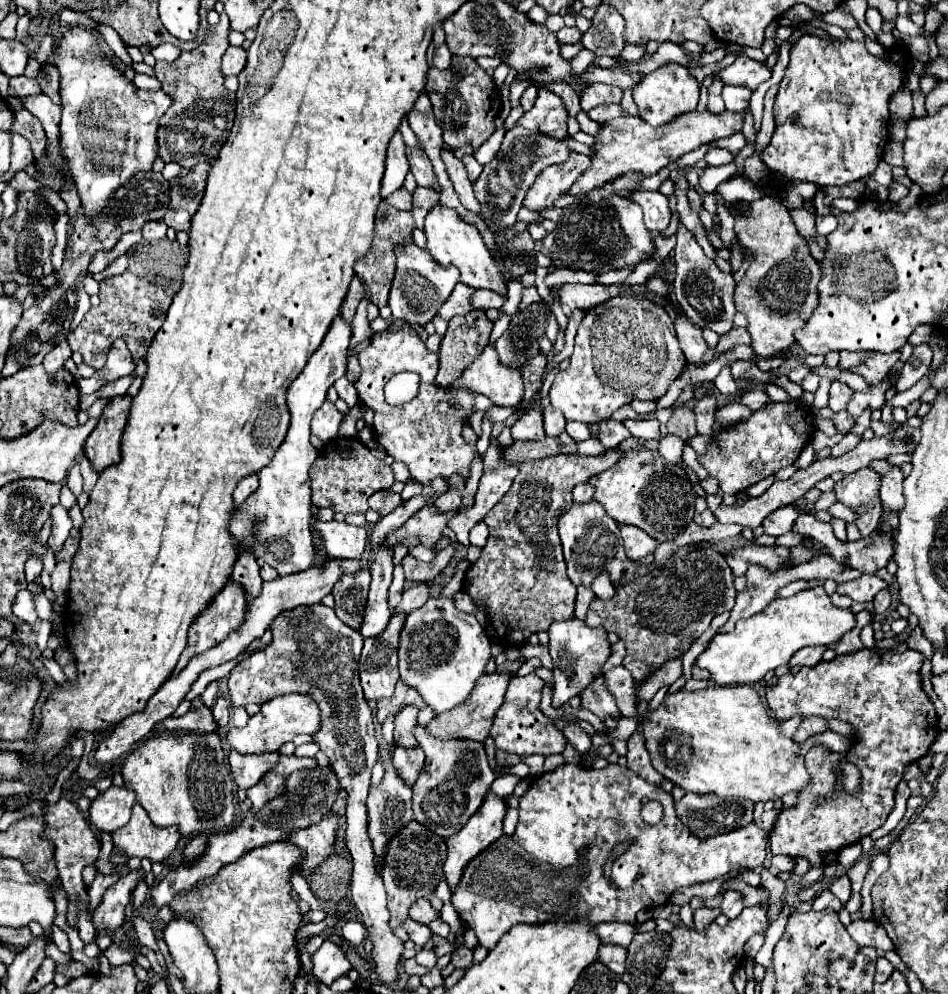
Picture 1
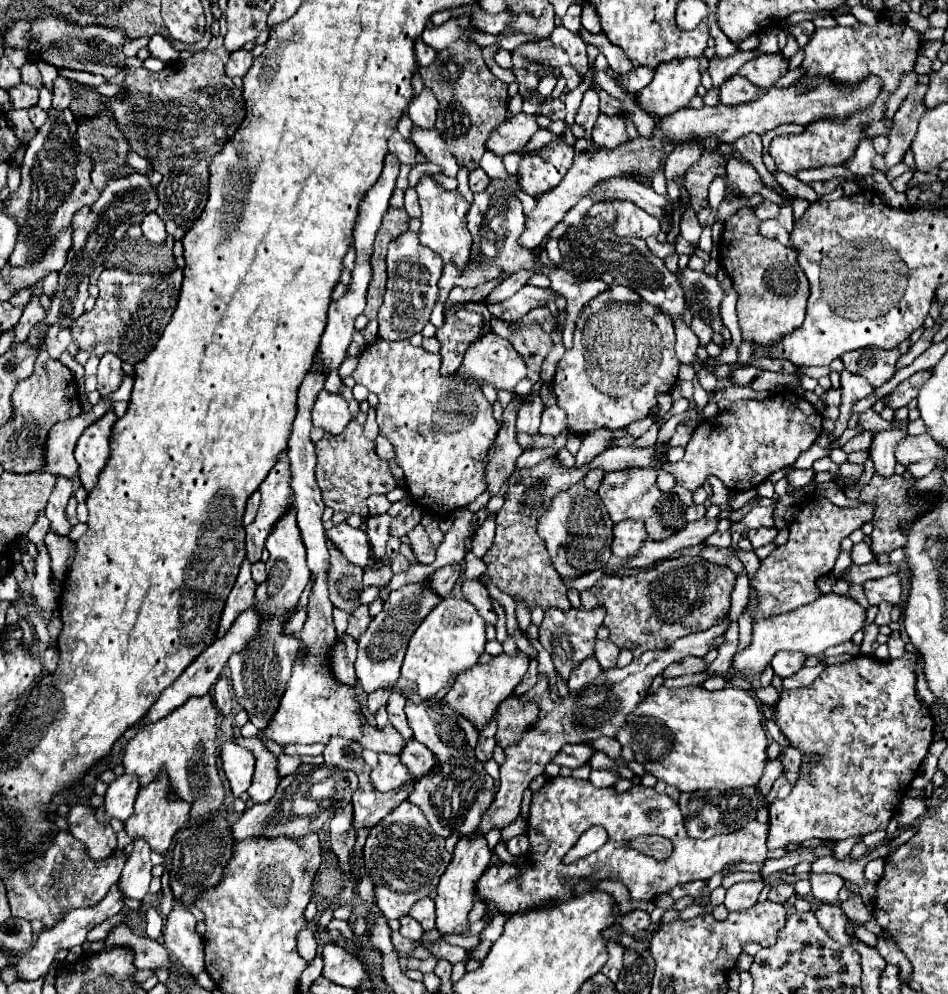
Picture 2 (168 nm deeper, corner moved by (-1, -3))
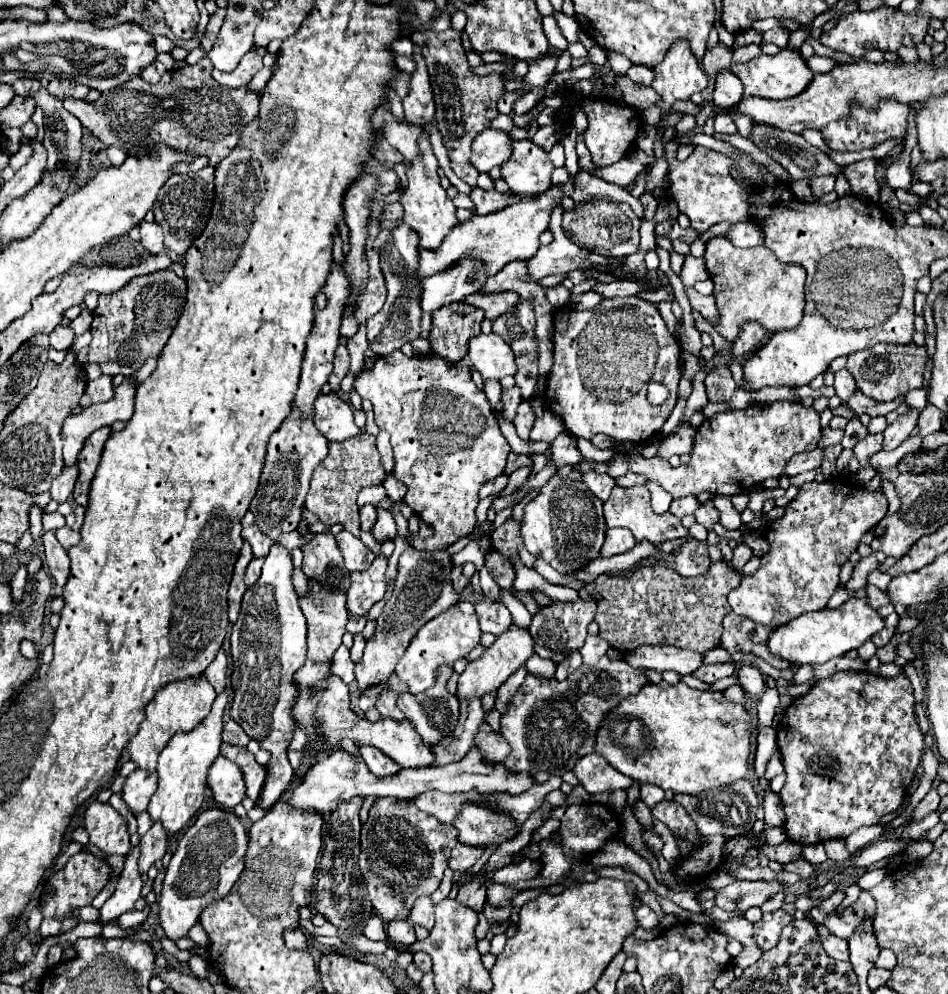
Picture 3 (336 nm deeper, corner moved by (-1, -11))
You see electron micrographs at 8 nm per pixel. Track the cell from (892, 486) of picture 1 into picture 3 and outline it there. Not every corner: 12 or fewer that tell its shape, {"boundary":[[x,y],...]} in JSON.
{"boundary":[[908,409],[884,431],[884,451],[906,441],[918,425],[918,409]]}

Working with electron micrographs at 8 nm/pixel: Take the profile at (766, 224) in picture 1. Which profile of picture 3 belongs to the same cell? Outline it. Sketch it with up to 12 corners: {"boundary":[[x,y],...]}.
{"boundary":[[706,243],[720,313],[734,341],[756,321],[792,329],[804,311],[804,267],[764,245]]}

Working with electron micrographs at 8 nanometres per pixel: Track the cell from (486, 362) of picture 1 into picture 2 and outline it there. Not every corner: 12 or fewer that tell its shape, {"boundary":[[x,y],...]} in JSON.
{"boundary":[[488,333],[468,347],[462,373],[512,393],[526,363],[508,339]]}

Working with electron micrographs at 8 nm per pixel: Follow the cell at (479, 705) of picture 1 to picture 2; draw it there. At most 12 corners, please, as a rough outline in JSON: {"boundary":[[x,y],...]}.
{"boundary":[[506,653],[456,679],[442,703],[482,731],[528,669]]}

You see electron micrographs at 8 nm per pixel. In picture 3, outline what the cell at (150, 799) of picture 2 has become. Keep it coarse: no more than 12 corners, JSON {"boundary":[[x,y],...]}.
{"boundary":[[222,691],[194,731],[178,731],[158,757],[148,813],[168,835],[204,801],[220,755]]}

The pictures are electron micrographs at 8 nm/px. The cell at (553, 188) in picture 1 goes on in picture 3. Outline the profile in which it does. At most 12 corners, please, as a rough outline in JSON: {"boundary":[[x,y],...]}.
{"boundary":[[532,141],[512,143],[502,179],[512,193],[542,195],[554,171]]}

